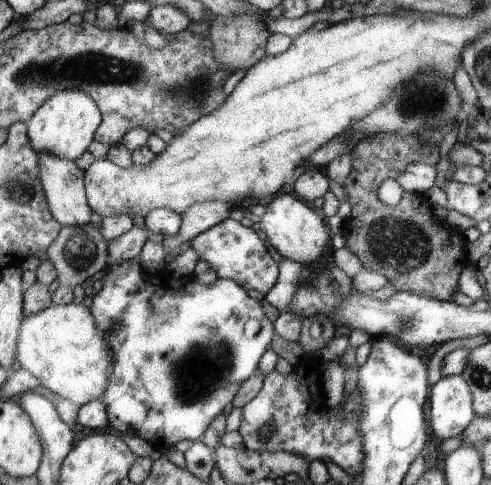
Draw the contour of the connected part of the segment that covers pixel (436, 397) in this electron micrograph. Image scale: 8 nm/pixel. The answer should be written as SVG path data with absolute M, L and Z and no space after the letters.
M460 374L442 376L431 387L430 424L438 438L462 434L475 418L474 397L467 380Z

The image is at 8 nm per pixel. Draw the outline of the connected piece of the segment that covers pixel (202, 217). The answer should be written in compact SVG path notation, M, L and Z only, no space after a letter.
M208 201L196 203L188 211L182 214L180 230L173 237L164 238L165 248L172 252L176 246L190 241L206 229L229 218L234 206L224 201Z

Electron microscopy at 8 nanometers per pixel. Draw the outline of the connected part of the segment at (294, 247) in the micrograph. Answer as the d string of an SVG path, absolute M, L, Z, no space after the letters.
M276 192L272 202L266 205L266 212L261 218L258 225L263 230L264 236L284 259L307 266L316 258L320 258L320 254L328 248L330 236L324 220L320 218L320 214L316 214L316 210L310 210L308 204L298 200L294 194Z

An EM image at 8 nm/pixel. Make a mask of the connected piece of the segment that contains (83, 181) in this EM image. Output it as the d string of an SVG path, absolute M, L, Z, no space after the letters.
M49 153L41 154L42 176L47 188L48 200L51 202L52 212L64 225L84 226L92 222L95 210L89 201L87 191L87 171L82 170L75 161L69 161Z

